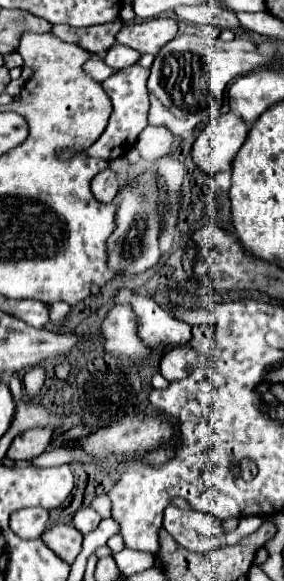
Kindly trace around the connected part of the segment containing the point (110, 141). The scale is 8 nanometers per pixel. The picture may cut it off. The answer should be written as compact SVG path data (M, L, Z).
M136 63L136 65L130 65L130 67L122 69L122 71L116 71L106 81L102 81L102 87L108 93L108 97L112 99L114 109L112 109L106 131L100 135L100 139L92 147L82 151L82 155L102 157L102 159L116 159L116 157L124 157L136 145L138 135L148 125L148 121L146 121L146 113L148 113L148 105L150 105L148 89L146 89L148 75L150 75L150 69Z

